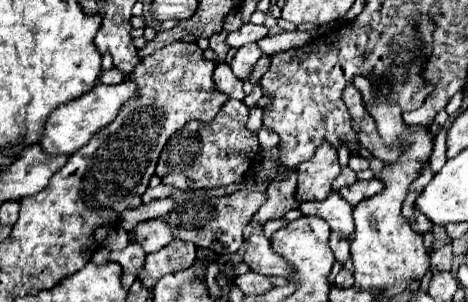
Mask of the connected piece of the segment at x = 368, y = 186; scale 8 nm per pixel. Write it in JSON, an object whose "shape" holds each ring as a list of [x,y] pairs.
{"shape":[[[372,178],[372,180],[358,180],[354,182],[352,186],[344,186],[340,188],[340,196],[350,202],[352,206],[360,204],[362,200],[370,198],[372,194],[380,194],[384,190],[384,182],[378,180],[378,178]]]}

